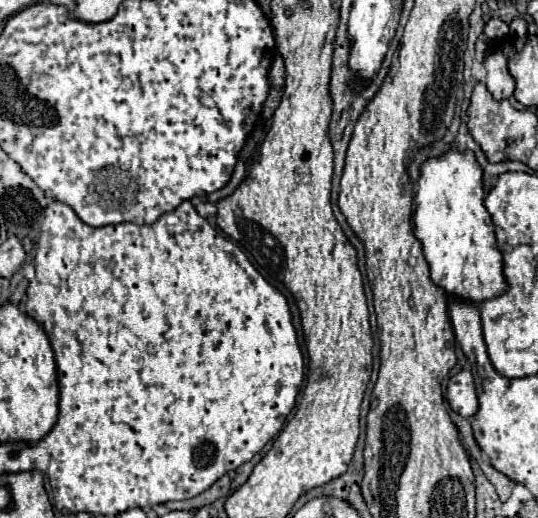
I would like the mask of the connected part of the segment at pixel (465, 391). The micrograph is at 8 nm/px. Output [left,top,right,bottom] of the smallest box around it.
[448,369,478,417]

